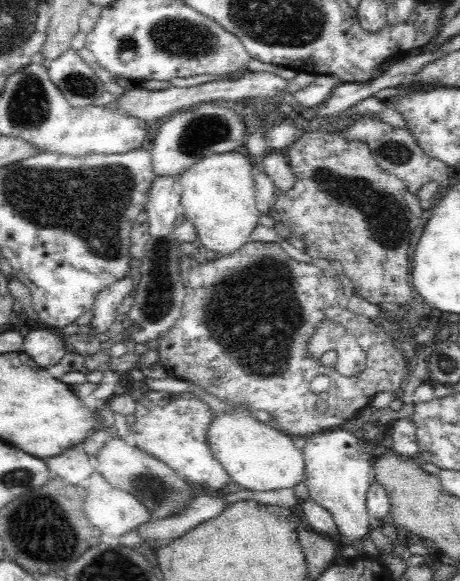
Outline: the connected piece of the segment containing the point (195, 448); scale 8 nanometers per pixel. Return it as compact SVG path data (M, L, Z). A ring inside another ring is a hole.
M149 390L136 402L133 415L135 422L130 428L133 445L202 489L217 492L227 487L229 475L213 458L207 444L207 427L213 419L213 410L203 401L188 401L179 394Z

